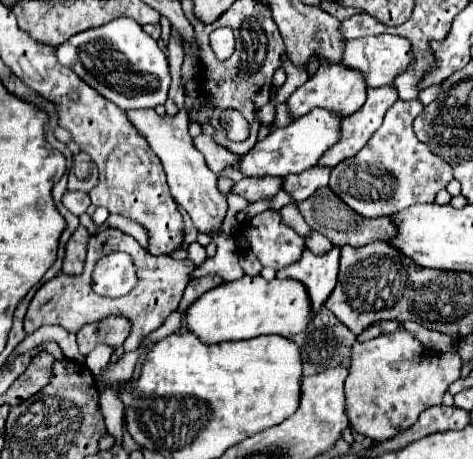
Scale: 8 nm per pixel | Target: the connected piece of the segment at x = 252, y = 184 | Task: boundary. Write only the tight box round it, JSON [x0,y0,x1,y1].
[232,176,284,202]

